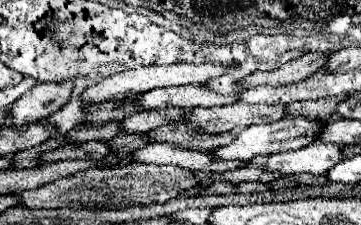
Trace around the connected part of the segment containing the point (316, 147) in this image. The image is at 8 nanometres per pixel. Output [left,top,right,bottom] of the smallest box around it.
[266,142,344,174]

